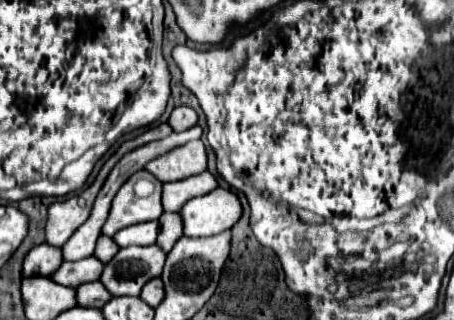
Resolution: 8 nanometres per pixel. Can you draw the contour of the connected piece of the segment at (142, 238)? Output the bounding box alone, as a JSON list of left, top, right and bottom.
[112,221,158,247]

